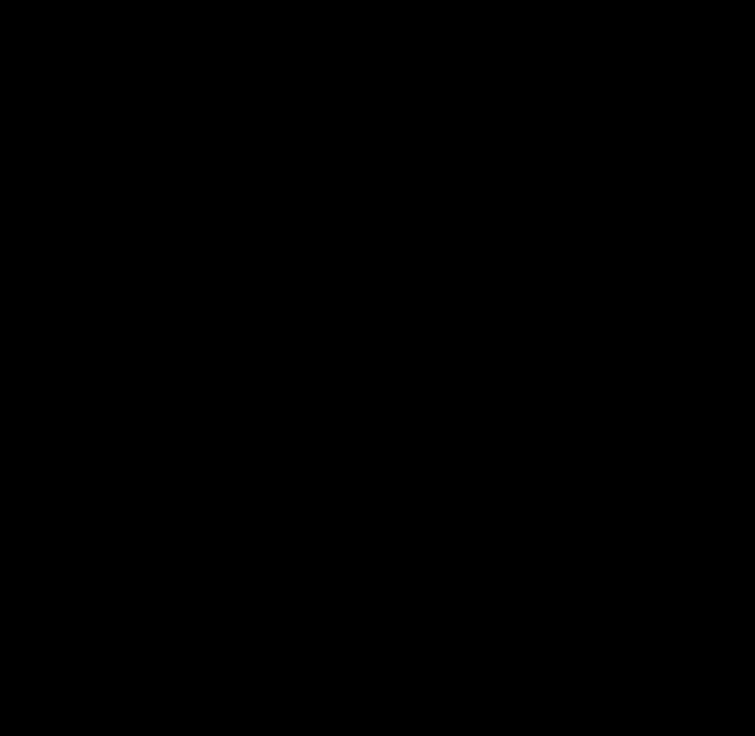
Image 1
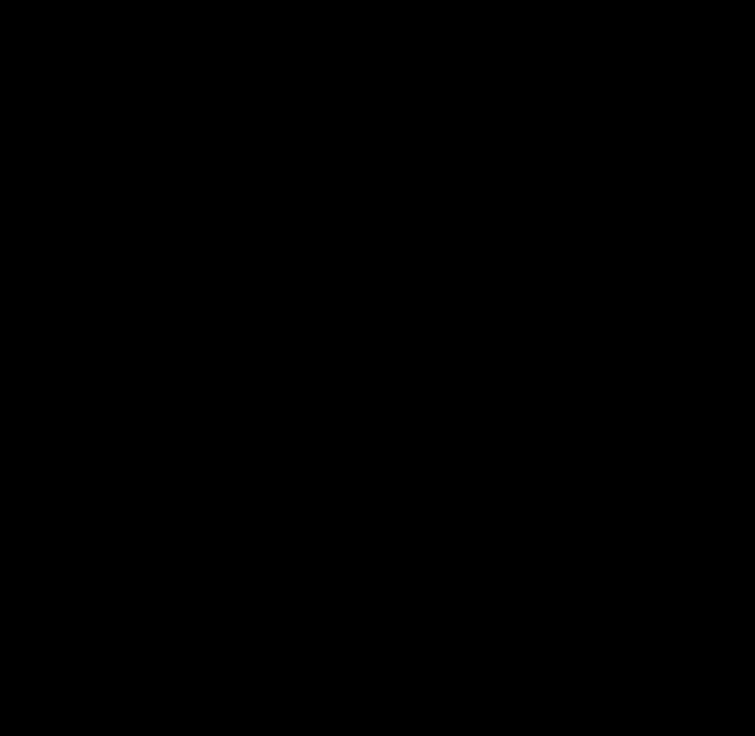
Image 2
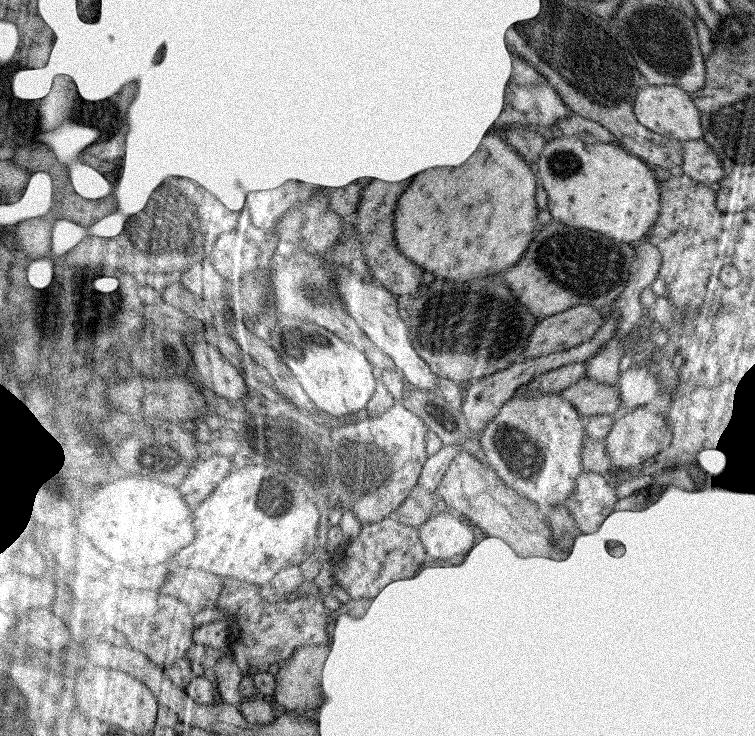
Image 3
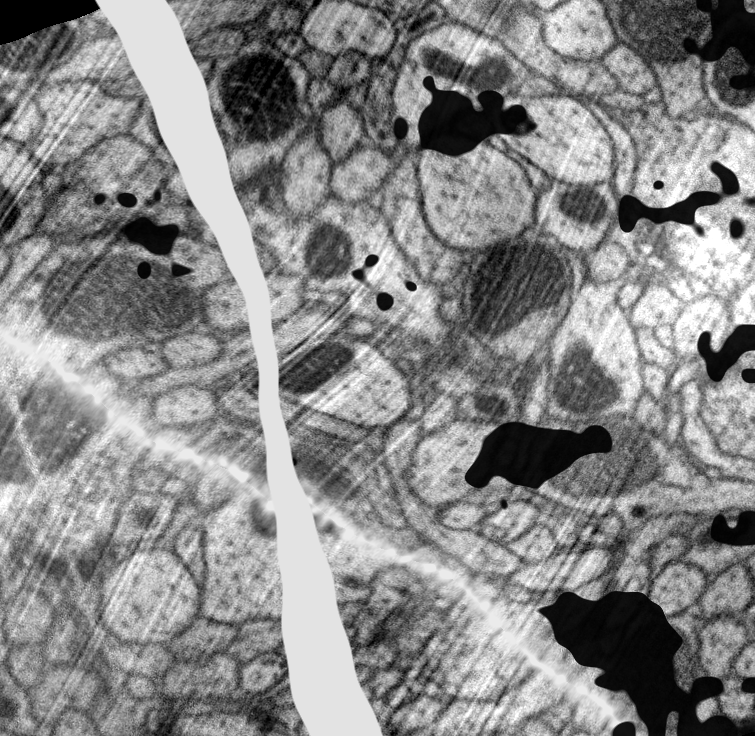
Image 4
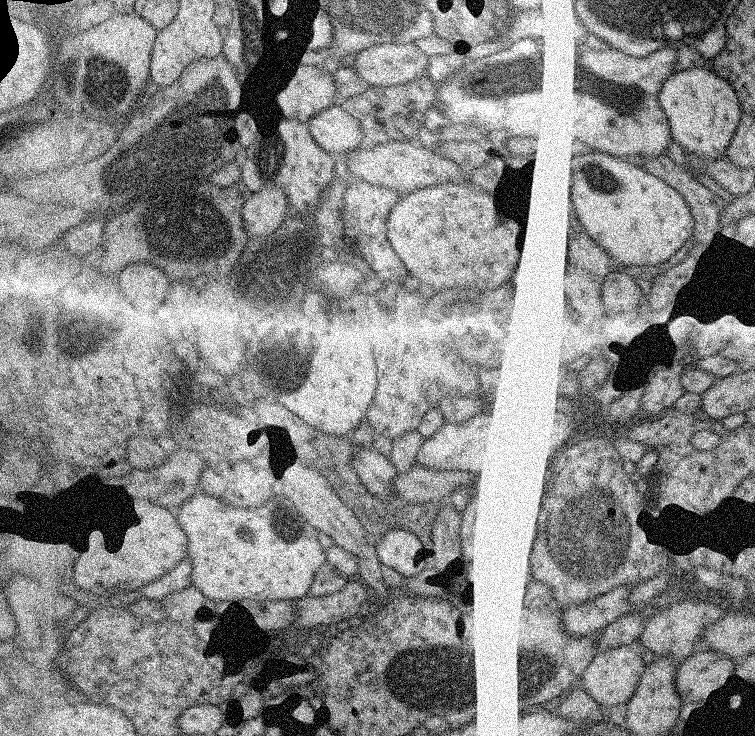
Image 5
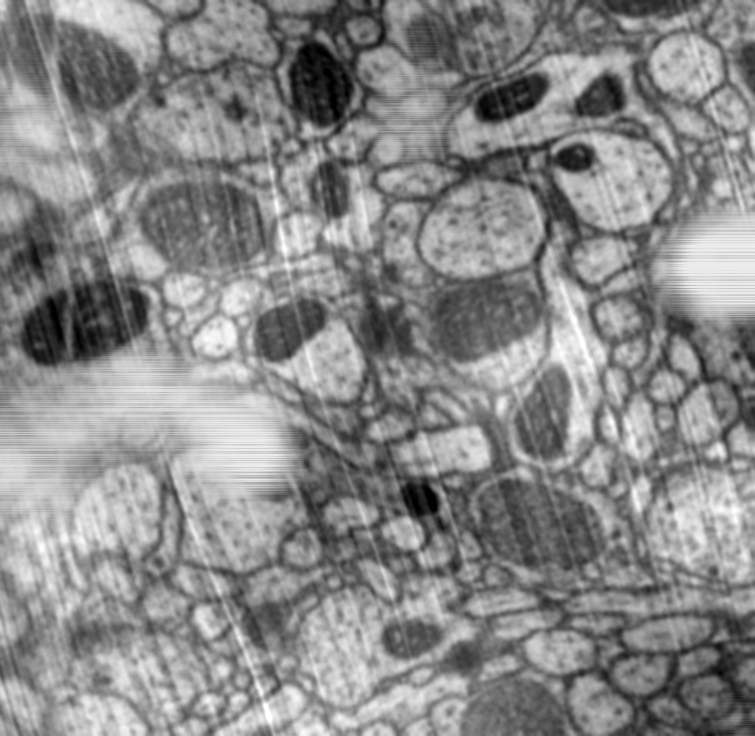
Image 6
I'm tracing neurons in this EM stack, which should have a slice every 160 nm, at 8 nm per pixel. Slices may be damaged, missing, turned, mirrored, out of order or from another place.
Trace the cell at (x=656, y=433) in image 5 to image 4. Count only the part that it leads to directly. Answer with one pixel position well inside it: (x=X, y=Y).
(x=754, y=413)

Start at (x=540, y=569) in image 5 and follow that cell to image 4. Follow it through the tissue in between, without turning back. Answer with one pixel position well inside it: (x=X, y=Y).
(x=604, y=467)

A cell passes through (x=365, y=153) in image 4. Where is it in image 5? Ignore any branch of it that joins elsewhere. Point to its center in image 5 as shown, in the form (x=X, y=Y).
(x=399, y=166)

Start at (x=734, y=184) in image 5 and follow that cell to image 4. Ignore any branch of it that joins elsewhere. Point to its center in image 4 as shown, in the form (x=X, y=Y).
(x=498, y=9)

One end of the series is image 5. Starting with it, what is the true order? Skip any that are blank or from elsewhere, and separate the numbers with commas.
5, 6, 4, 3

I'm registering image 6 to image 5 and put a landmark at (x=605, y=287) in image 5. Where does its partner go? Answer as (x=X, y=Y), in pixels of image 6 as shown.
(x=588, y=262)

